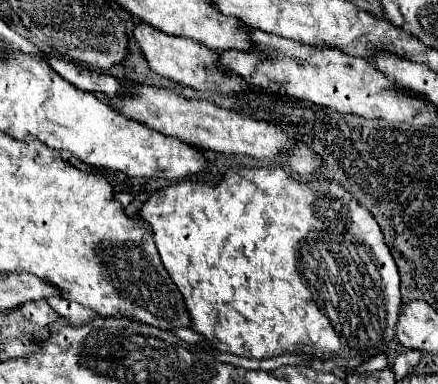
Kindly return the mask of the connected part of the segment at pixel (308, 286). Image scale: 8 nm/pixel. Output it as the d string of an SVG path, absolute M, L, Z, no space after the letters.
M233 165L217 185L207 185L207 183L187 179L156 191L147 203L143 203L139 217L147 221L153 229L161 261L165 263L167 273L171 275L173 283L179 287L179 291L185 297L187 309L193 319L193 329L203 333L217 351L233 353L239 357L269 359L283 353L313 349L313 353L323 353L325 357L329 355L339 355L345 359L361 357L367 361L373 355L387 351L389 343L395 337L395 325L401 307L397 265L389 253L389 247L383 241L383 233L377 221L373 219L371 211L359 205L359 201L355 201L355 197L347 189L343 189L343 185L337 181L319 177L311 183L303 183L291 177L291 173L287 173L281 165L259 167L259 169Z

